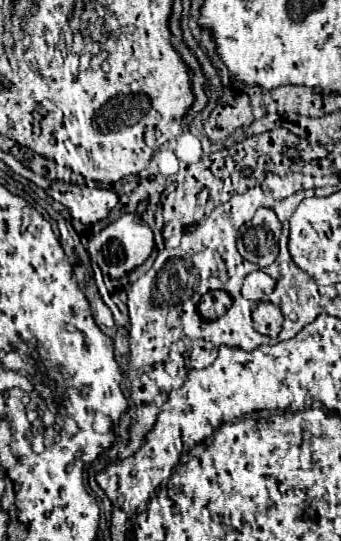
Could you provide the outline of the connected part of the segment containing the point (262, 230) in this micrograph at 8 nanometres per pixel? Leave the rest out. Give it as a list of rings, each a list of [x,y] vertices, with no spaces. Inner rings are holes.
[[[259,208],[247,224],[239,228],[237,234],[237,248],[239,254],[253,262],[263,266],[269,266],[275,262],[279,254],[279,234],[281,224],[271,208]]]

